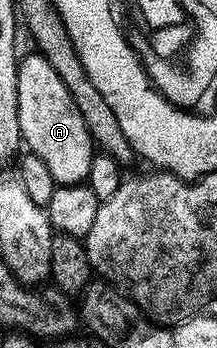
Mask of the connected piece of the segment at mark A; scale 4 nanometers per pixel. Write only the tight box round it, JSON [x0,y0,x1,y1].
[18,54,96,185]

